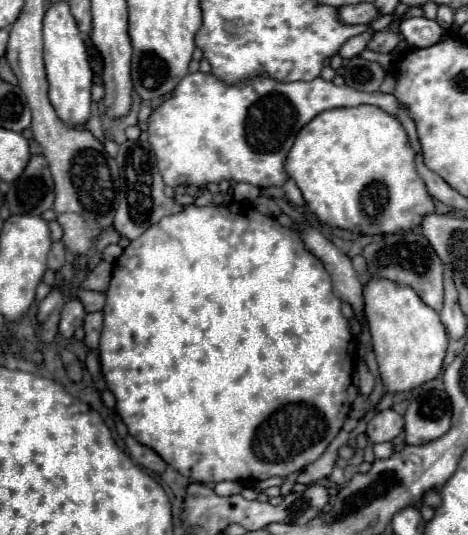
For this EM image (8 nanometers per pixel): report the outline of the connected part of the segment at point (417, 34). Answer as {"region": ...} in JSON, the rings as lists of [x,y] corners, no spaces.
{"region":[[[426,17],[404,19],[400,21],[398,31],[410,47],[430,47],[438,43],[440,37],[444,35],[444,29],[436,21],[430,21]]]}

